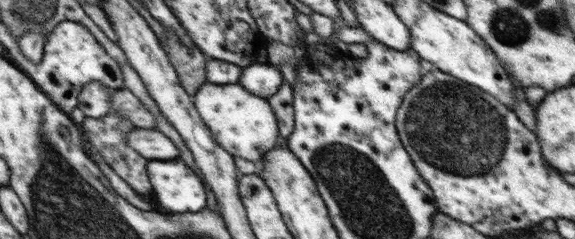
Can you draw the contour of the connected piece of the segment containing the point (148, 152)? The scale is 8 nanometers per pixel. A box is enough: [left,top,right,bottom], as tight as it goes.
[128,128,179,161]

